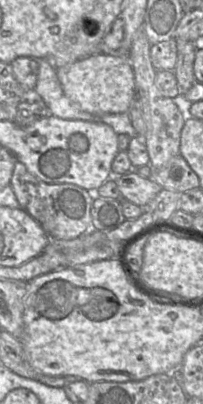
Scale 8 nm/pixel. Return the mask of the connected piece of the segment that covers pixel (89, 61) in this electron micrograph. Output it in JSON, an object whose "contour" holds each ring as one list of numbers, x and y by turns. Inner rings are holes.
{"contour":[[93,54,57,68,56,74,66,97,92,115,128,113,136,97,135,76,126,54]]}

